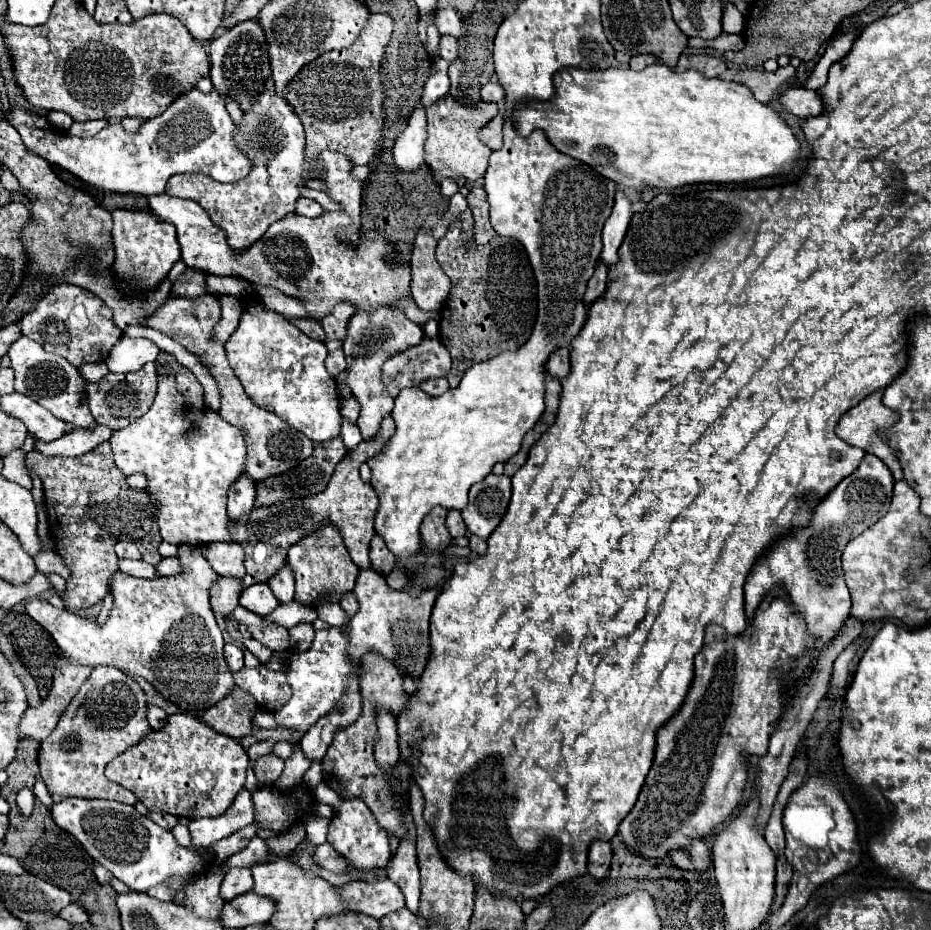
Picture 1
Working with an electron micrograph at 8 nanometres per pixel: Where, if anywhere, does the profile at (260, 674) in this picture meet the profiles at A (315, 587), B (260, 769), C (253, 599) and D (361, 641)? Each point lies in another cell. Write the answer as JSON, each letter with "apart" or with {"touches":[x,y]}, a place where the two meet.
{"A":"apart","B":"apart","C":"apart","D":{"touches":[290,688]}}

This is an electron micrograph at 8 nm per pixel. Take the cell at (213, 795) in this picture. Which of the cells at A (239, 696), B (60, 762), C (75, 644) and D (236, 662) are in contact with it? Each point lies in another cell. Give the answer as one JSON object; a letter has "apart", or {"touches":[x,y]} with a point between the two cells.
{"A":{"touches":[219,732]},"B":{"touches":[116,756]},"C":{"touches":[188,713]},"D":"apart"}

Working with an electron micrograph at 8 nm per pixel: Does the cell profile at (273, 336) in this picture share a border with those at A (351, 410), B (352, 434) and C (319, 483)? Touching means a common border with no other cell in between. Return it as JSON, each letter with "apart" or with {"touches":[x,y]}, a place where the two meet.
{"A":{"touches":[339,409]},"B":{"touches":[340,425]},"C":{"touches":[327,440]}}

